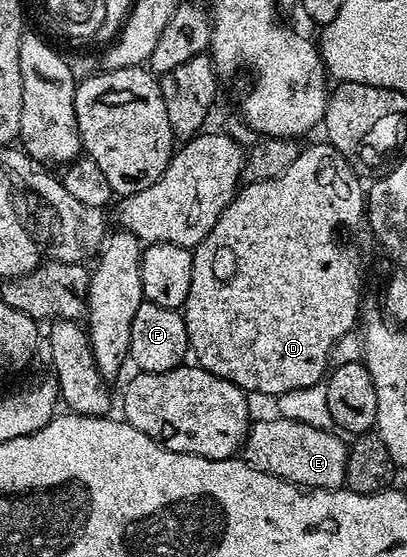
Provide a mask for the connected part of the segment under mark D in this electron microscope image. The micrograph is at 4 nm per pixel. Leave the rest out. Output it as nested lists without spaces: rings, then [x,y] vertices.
[[[320,142],[312,148],[304,147],[297,162],[293,162],[293,166],[285,170],[285,174],[271,176],[268,180],[256,180],[236,191],[231,205],[221,214],[221,218],[217,218],[213,230],[209,230],[207,237],[193,250],[193,278],[189,282],[189,294],[181,311],[189,352],[193,360],[195,356],[194,363],[198,367],[233,382],[248,394],[260,392],[261,395],[272,398],[278,398],[287,391],[311,387],[328,375],[330,351],[333,350],[334,343],[345,333],[352,331],[356,327],[355,320],[357,324],[361,316],[359,295],[363,292],[363,272],[359,269],[359,256],[353,249],[339,245],[339,224],[351,228],[365,216],[365,188],[359,185],[359,180],[350,167],[354,168],[347,157],[342,156],[330,144]]]

